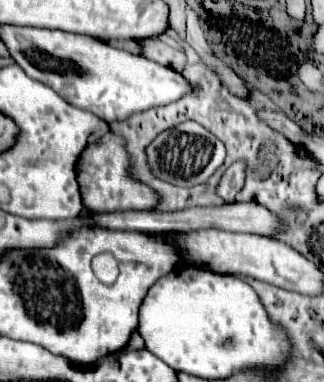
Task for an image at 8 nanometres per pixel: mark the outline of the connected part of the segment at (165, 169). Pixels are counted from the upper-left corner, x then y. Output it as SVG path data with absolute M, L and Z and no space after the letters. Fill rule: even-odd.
M184 121L176 129L160 133L156 141L152 141L152 145L148 147L148 163L152 173L180 187L194 187L204 183L224 163L224 157L226 157L224 145L194 121Z

